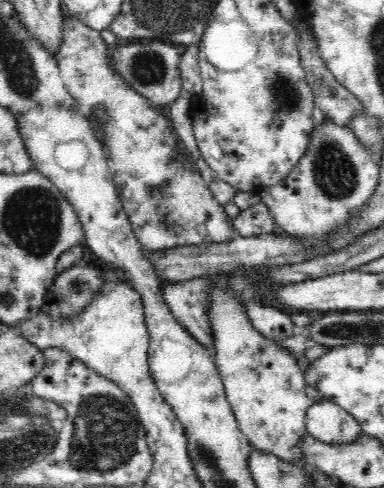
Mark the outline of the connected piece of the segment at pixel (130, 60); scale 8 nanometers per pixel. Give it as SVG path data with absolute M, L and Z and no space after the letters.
M156 41L148 44L133 42L124 46L116 45L110 63L120 73L120 77L150 100L150 103L162 106L162 104L172 104L183 89L179 69L180 58L182 58L181 46L174 44L170 46Z

